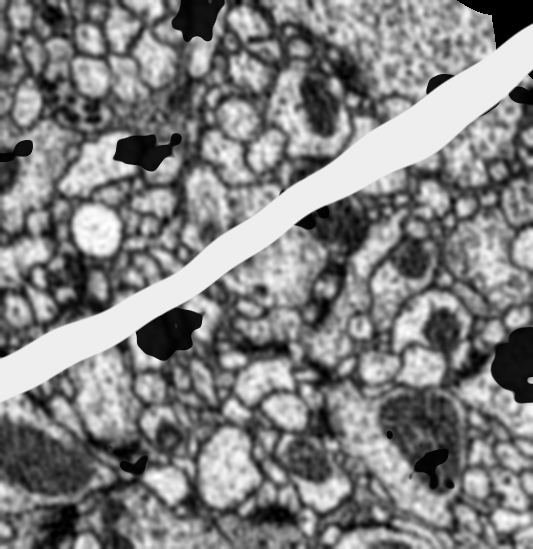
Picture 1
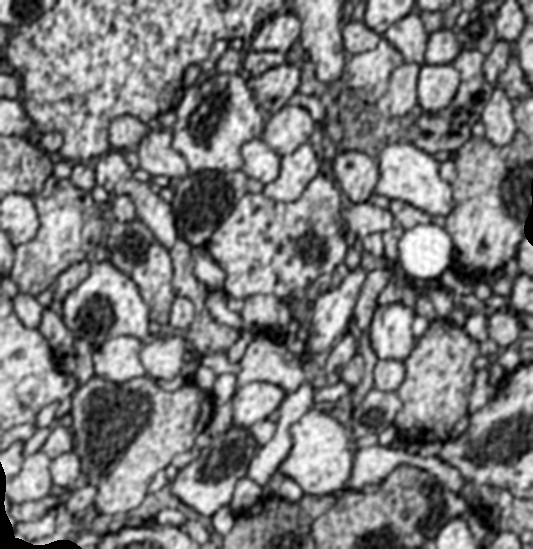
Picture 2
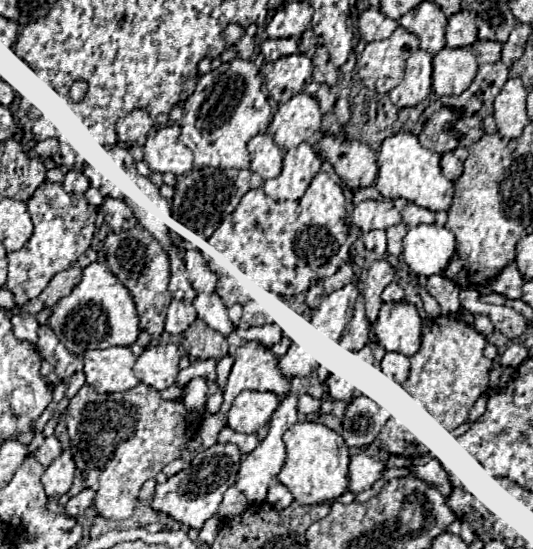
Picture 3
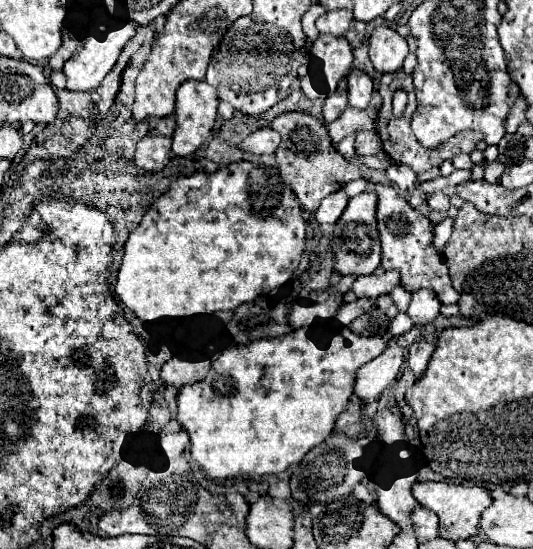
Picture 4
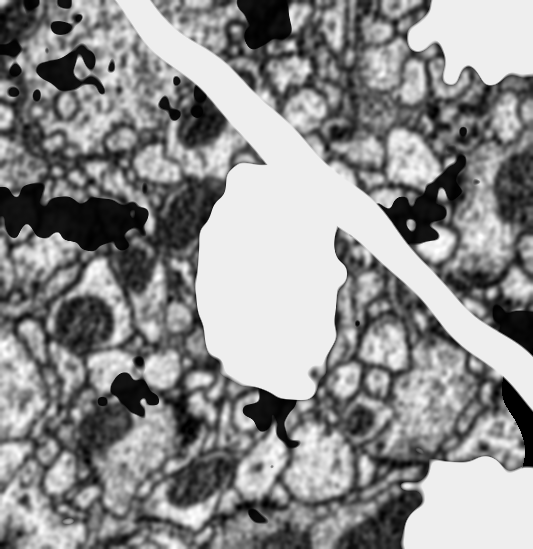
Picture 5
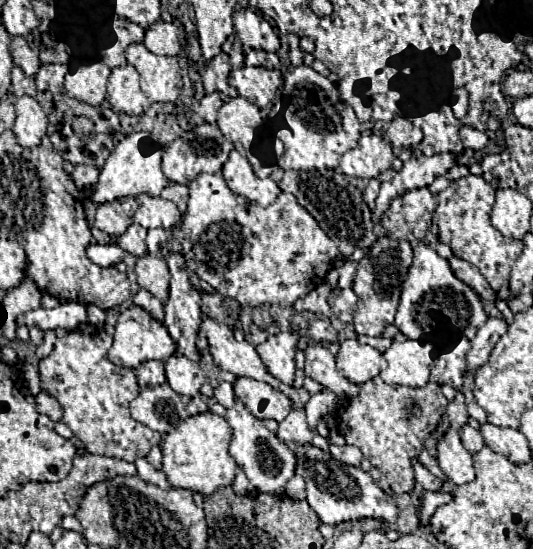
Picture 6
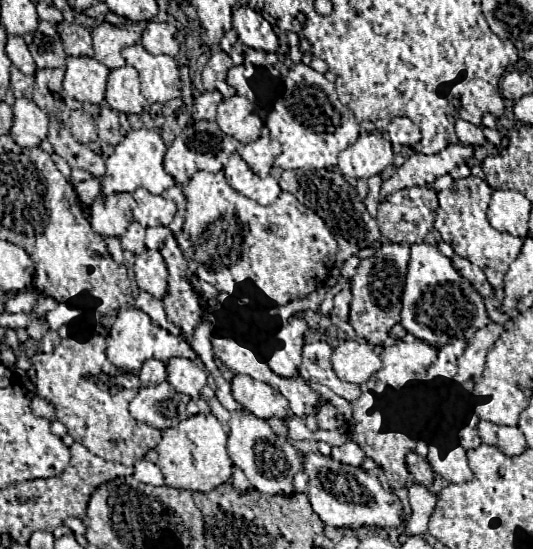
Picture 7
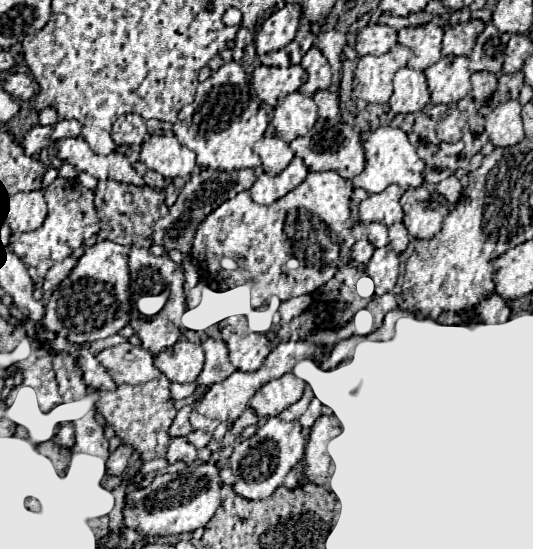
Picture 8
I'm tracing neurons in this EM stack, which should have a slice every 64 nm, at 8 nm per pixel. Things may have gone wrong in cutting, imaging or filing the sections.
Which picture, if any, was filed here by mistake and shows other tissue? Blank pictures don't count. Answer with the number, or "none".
4

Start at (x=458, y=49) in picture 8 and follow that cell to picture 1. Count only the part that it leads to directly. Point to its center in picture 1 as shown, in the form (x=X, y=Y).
(x=89, y=39)

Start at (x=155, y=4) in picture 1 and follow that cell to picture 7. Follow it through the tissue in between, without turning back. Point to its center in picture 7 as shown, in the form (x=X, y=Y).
(x=134, y=0)

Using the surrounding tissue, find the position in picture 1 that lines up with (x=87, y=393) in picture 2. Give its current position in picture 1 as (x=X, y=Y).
(x=450, y=402)

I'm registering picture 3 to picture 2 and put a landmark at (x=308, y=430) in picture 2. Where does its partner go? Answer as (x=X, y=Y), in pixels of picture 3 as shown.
(x=299, y=439)

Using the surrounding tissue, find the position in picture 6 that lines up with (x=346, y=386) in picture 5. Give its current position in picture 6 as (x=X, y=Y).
(x=180, y=380)

